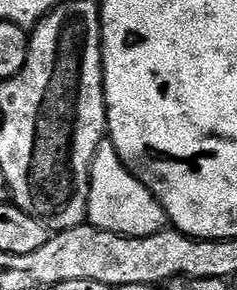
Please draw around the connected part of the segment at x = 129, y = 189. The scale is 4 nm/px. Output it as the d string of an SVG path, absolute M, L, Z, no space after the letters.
M108 140L102 141L101 146L93 157L93 167L89 173L89 213L87 215L87 222L88 225L98 226L100 230L130 236L154 234L163 229L161 205L155 202L152 194L148 193L145 187L138 183L137 177L125 167L119 152L113 147L113 143Z

